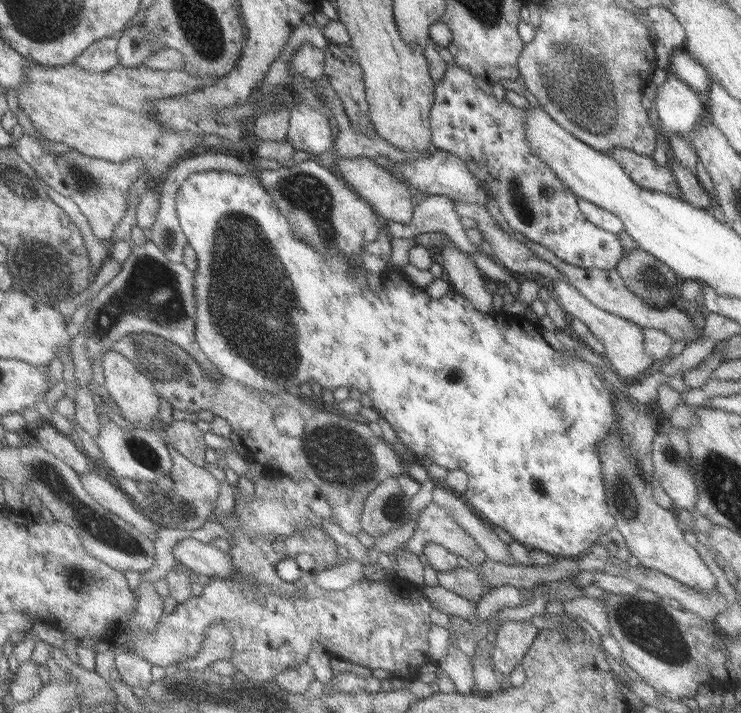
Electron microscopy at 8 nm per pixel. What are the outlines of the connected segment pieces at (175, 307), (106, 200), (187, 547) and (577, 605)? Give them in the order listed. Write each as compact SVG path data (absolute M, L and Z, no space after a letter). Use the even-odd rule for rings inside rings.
M124 237L123 240L133 246L131 254L122 263L122 268L100 292L88 302L91 306L91 315L83 323L89 330L87 337L87 350L91 359L103 357L109 350L113 349L115 342L128 336L150 337L152 335L160 336L180 346L189 356L193 356L199 366L211 374L211 376L221 376L219 369L207 358L207 354L201 350L197 342L197 301L194 290L194 272L189 270L185 264L171 262L167 255L159 249L155 243L147 240L143 245L137 245L130 237Z
M28 134L21 135L15 148L23 161L35 170L46 185L71 198L79 206L81 212L86 215L95 237L101 241L113 238L117 226L121 224L127 214L127 208L130 207L131 185L146 174L143 162L138 159L115 163L91 158L74 150L63 156L54 156L46 152L46 148Z
M187 537L174 546L172 553L175 559L204 581L209 578L223 580L237 571L230 553L219 550L211 541L203 543Z
M584 594L571 600L563 601L563 613L569 619L579 618L590 624L599 636L608 635L605 617L605 604L597 598L589 598Z

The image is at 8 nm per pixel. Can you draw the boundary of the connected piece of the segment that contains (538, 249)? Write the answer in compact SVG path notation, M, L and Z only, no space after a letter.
M529 240L524 243L533 254L537 254L541 260L547 261L553 268L559 271L559 275L569 284L582 298L585 298L593 306L599 307L601 310L607 311L609 314L614 314L616 317L625 318L629 322L635 323L643 328L653 328L664 332L673 341L681 340L681 342L690 343L693 340L699 340L701 330L697 333L693 321L687 318L687 314L680 310L680 306L672 304L661 309L649 307L645 301L634 296L621 281L621 278L616 274L615 269L599 270L597 268L584 269L561 262L553 253L545 249L545 247L531 242Z

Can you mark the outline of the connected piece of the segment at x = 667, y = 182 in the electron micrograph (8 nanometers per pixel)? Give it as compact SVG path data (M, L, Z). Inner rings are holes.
M615 147L613 150L607 150L608 158L611 158L621 168L621 171L642 190L647 190L655 193L662 193L671 197L679 197L679 191L676 183L672 178L671 172L667 168L655 165L650 157L634 154L629 150L624 150L621 147Z

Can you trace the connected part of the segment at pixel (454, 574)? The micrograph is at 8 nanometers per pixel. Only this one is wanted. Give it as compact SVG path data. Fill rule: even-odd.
M475 566L468 570L457 567L447 572L436 572L436 577L439 586L471 603L477 604L483 594L487 593L483 580L475 572Z

